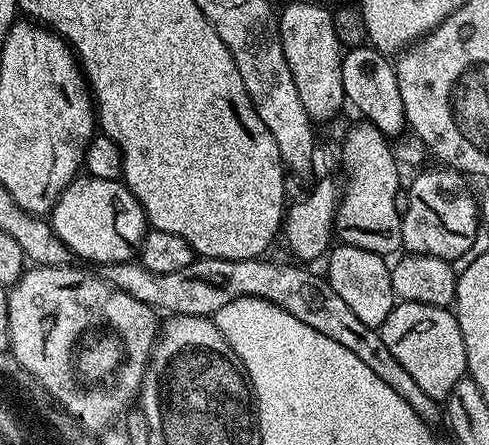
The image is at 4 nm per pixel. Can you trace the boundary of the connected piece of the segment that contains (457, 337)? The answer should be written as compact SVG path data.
M400 301L378 330L382 341L386 341L386 349L394 353L394 358L405 367L406 373L418 381L422 393L431 399L447 399L450 389L454 389L454 385L465 378L468 370L466 345L462 329L449 308Z

